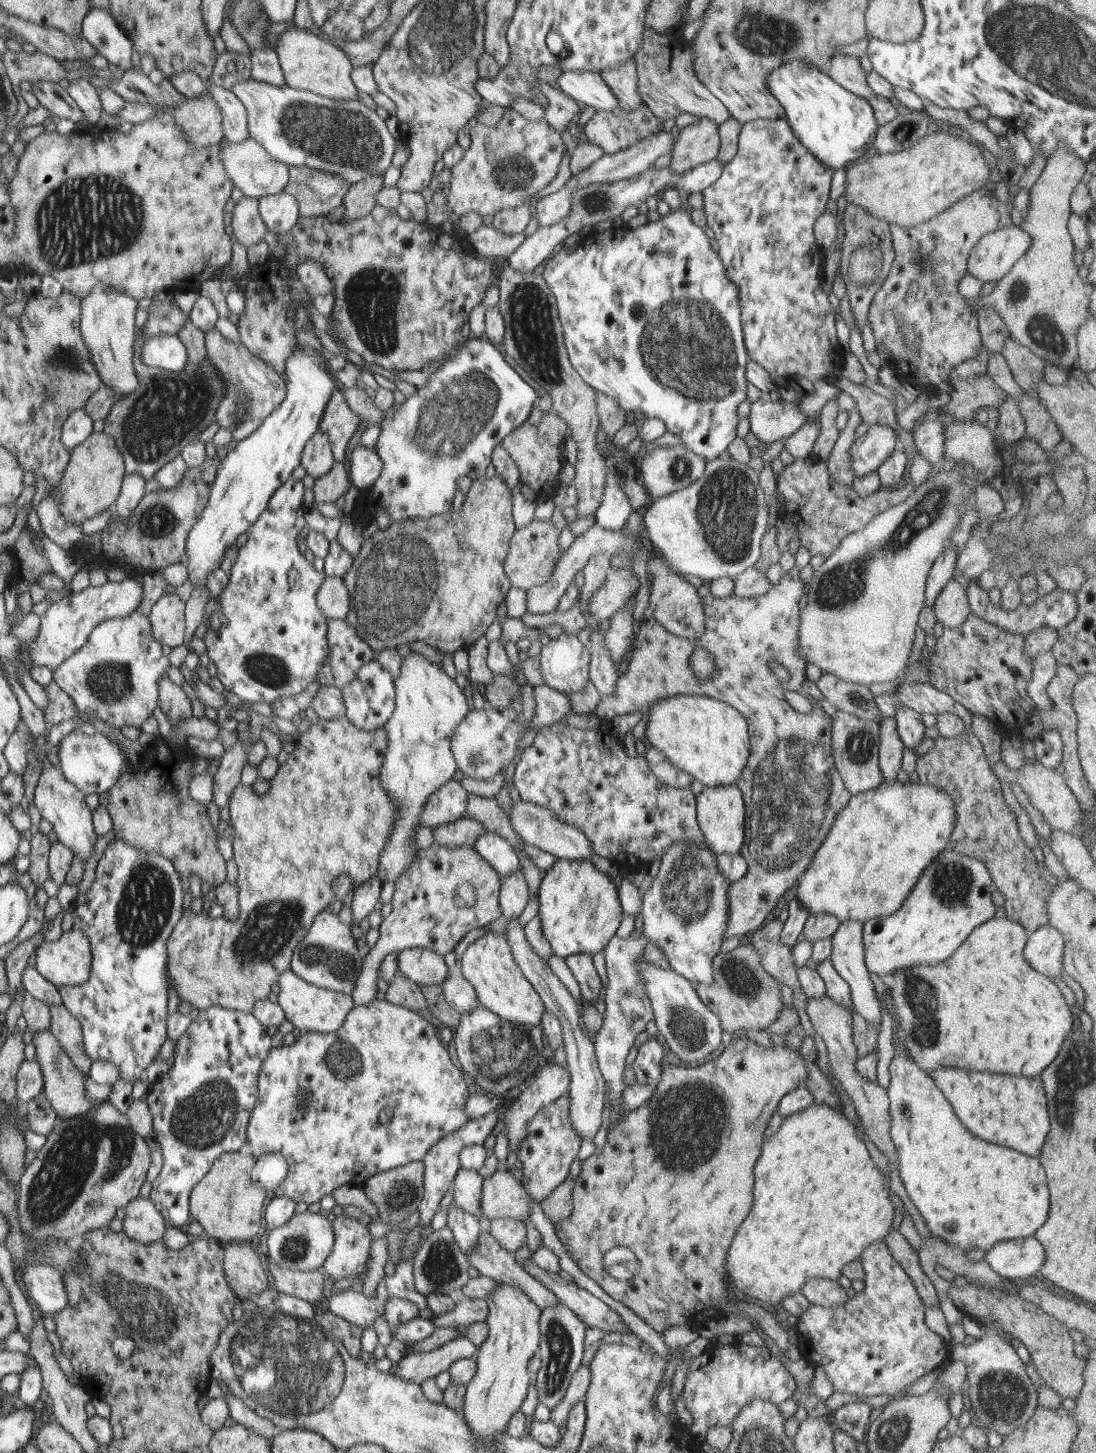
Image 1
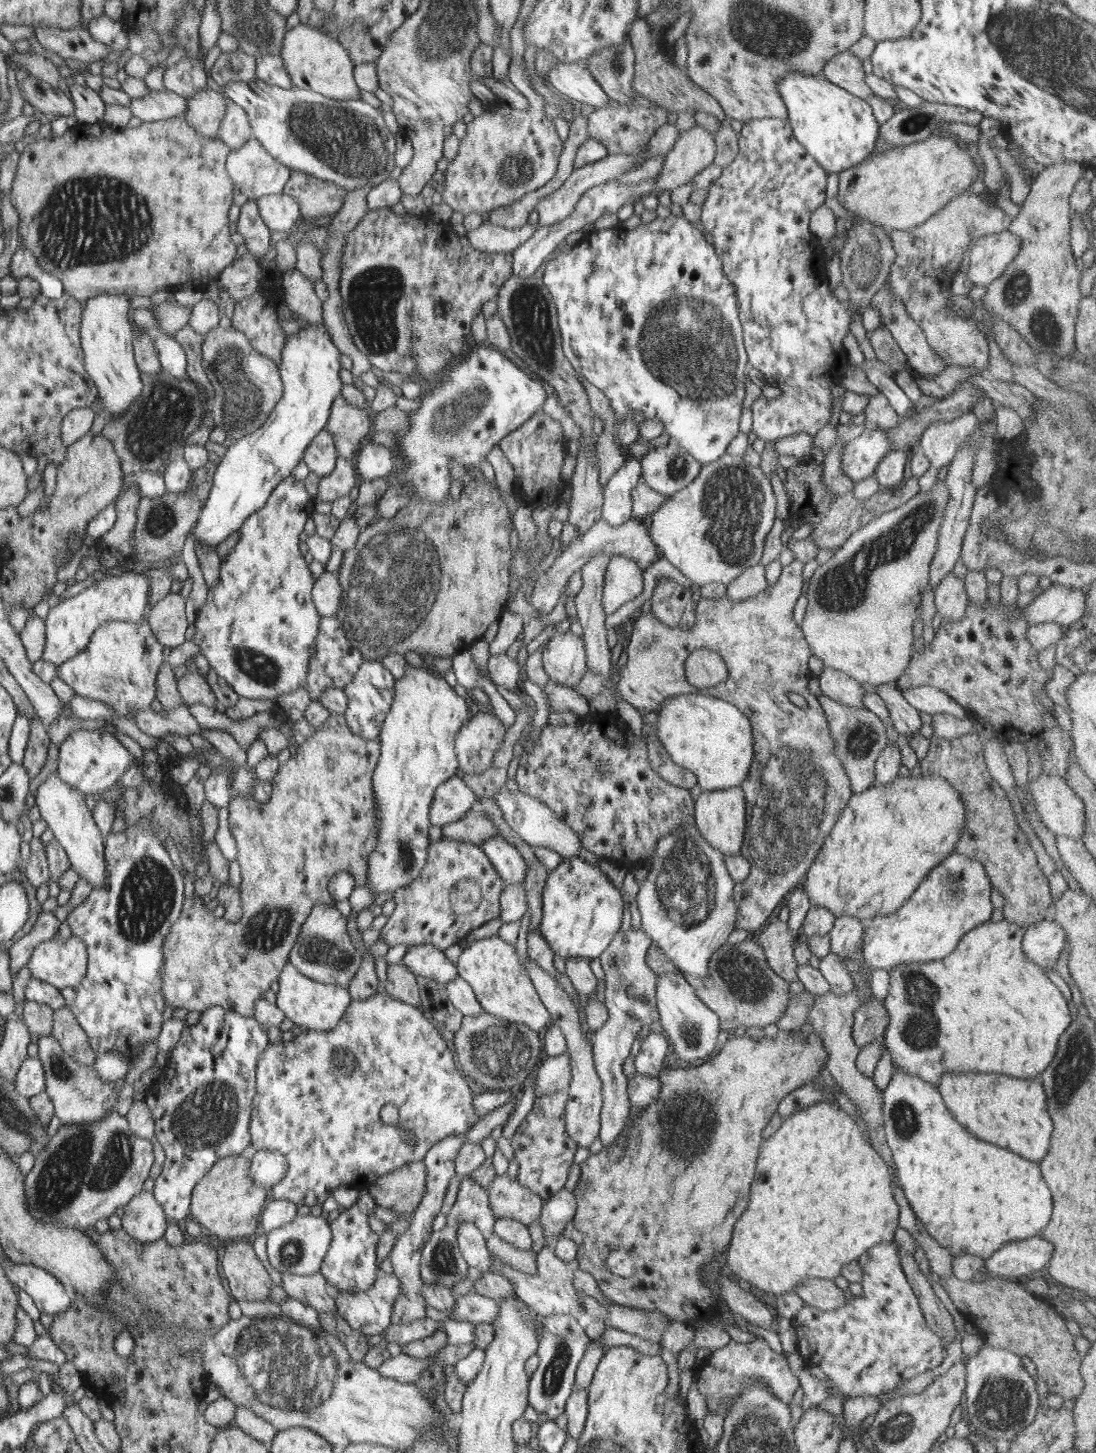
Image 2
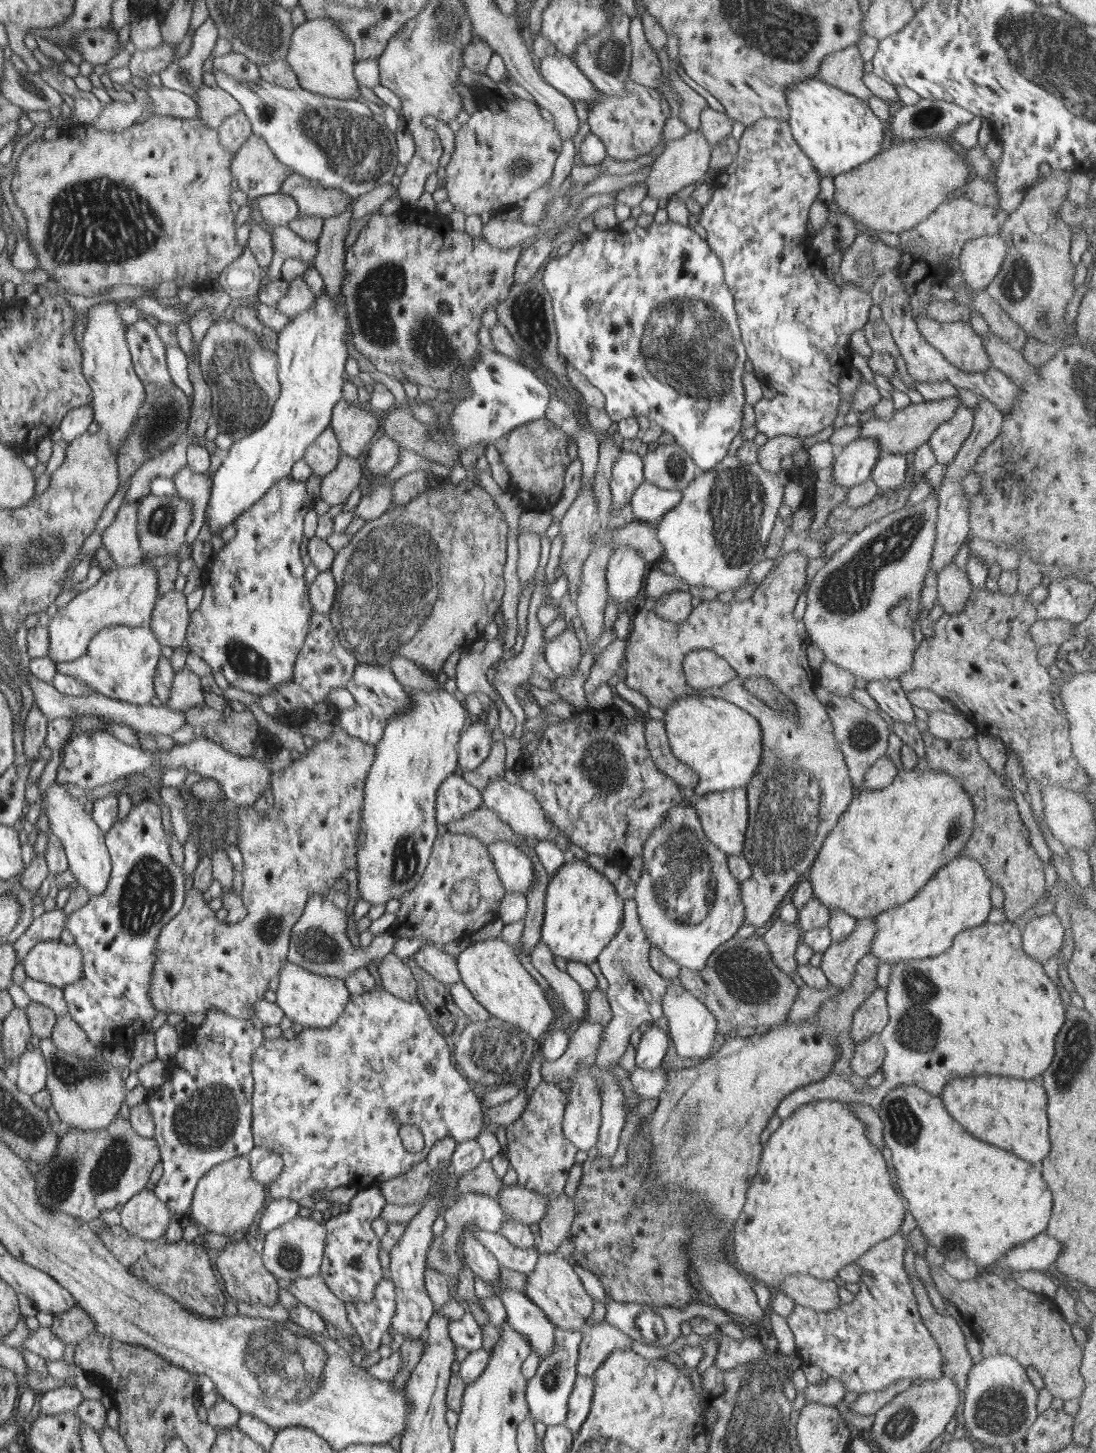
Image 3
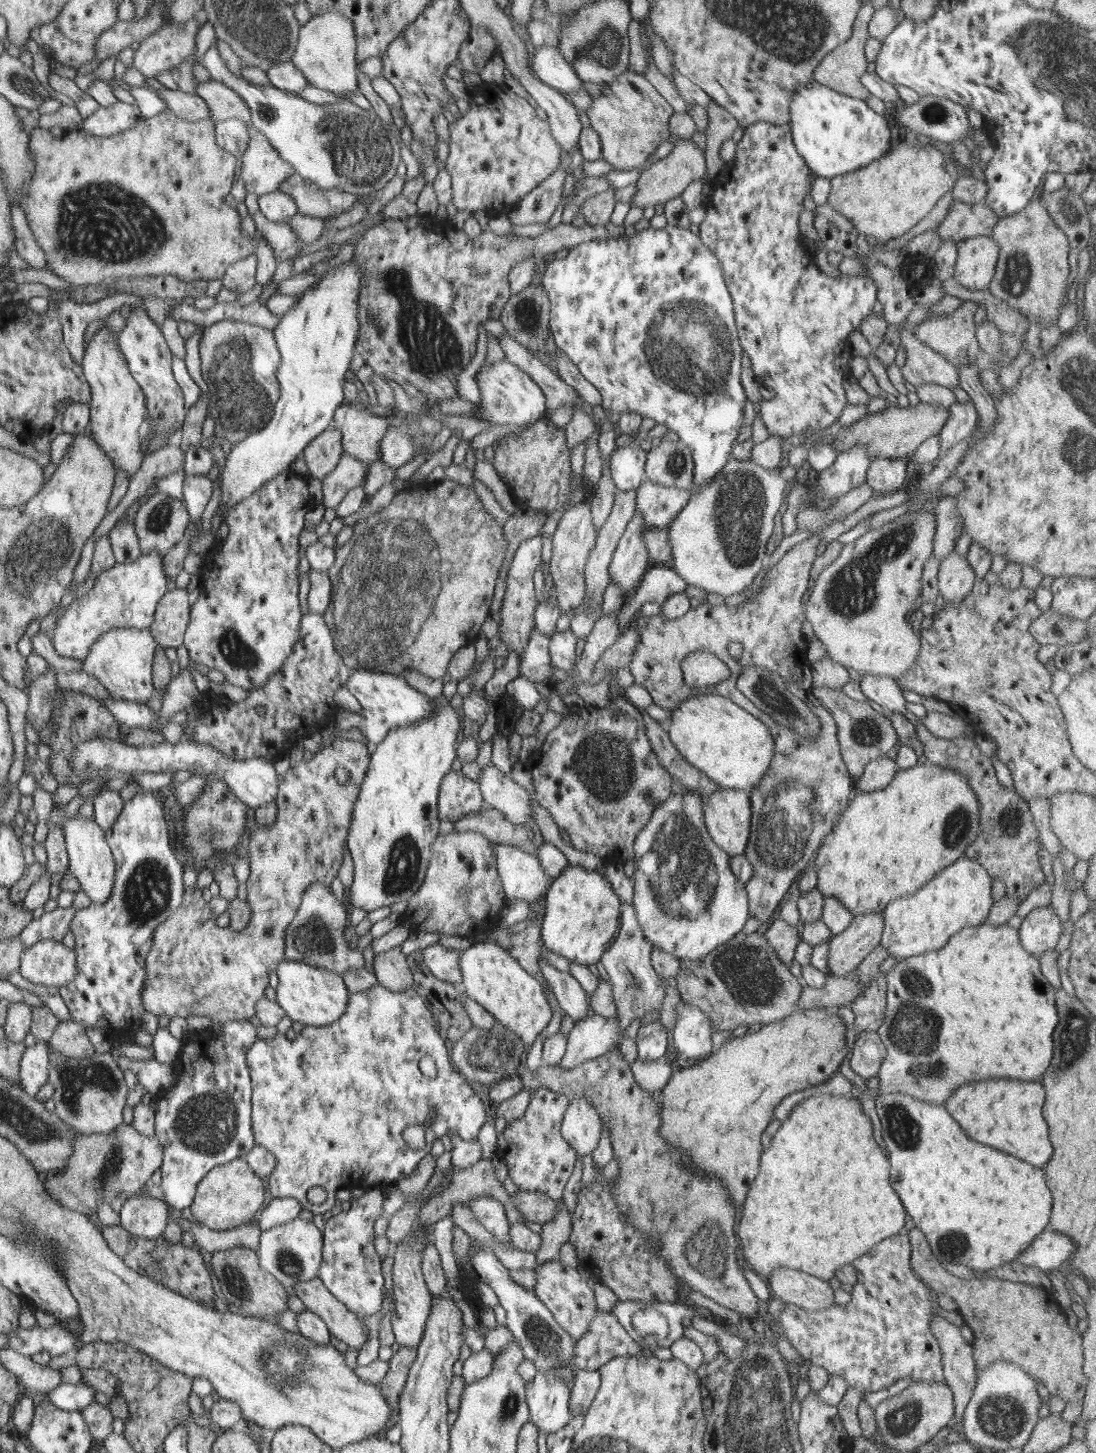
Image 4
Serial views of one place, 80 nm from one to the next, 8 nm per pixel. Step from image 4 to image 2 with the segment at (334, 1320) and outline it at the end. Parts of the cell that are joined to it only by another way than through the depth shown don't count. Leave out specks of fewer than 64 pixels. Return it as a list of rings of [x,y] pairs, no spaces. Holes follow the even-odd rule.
[[[318,1271],[313,1275],[297,1275],[281,1272],[281,1288],[288,1298],[299,1300],[317,1312],[337,1314],[333,1296],[325,1291],[325,1280]]]

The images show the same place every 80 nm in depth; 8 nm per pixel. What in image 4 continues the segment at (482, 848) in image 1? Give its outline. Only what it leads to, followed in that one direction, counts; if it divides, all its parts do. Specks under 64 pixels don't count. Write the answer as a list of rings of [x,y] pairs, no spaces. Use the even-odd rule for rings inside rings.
[[[496,844],[495,861],[505,900],[531,903],[543,898],[552,879],[544,873],[535,854]]]

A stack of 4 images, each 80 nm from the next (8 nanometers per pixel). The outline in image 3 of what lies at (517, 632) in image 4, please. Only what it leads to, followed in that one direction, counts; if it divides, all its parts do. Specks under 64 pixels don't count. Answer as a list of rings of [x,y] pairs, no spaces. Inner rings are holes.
[[[523,531],[518,534],[516,541],[518,544],[516,575],[522,590],[525,585],[531,583],[539,562],[539,538],[535,533]]]

